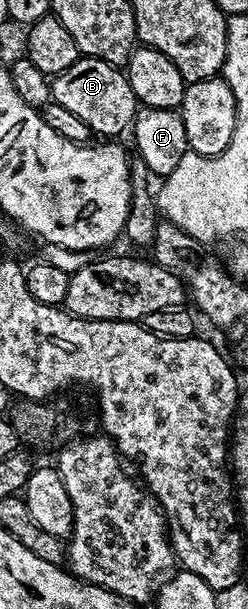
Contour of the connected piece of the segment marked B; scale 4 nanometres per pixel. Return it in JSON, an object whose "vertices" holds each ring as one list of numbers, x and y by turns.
{"vertices":[[83,56,67,72,51,80,52,101,65,110,77,114,81,122,91,127,92,133,103,138,115,138,118,132,132,127,137,115,137,101,133,90,127,81,126,71,120,70,116,65,98,60,92,56]]}

